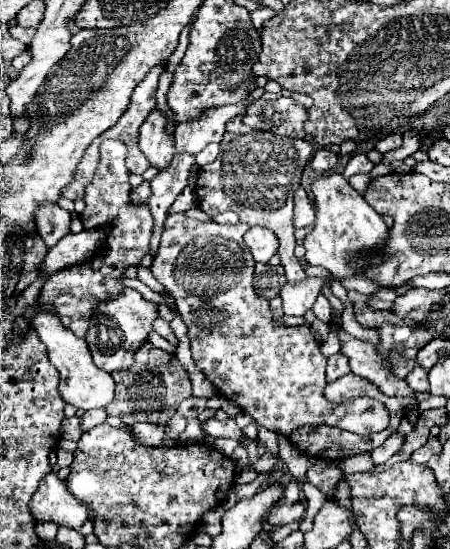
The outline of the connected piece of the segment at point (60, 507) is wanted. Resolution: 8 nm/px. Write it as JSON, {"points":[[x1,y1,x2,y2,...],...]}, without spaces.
{"points":[[48,473,30,501,30,513,36,521,52,521,56,525,80,529,88,519,86,505,82,505,62,483,56,473]]}

